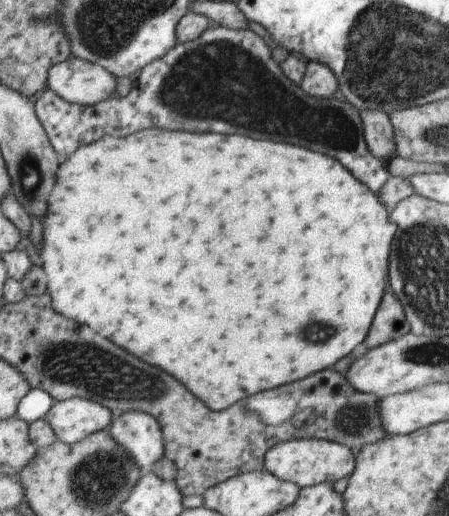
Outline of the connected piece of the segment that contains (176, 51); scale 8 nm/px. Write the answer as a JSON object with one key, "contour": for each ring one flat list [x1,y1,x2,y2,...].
{"contour":[[206,28,196,39,178,42,160,59,146,64,128,94,91,106,64,101,52,90,36,96,36,117,60,161,76,147,102,137,124,137,140,129,206,129,252,139,284,141,337,159,377,194,389,179,385,166,369,153,359,111,346,101,306,94,282,73,250,28]]}

